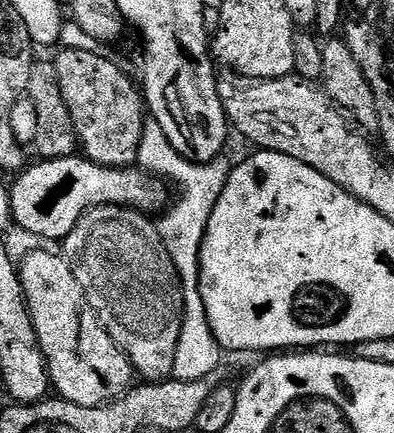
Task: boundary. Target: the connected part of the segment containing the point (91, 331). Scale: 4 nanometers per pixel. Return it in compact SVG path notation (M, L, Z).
M33 250L25 259L20 259L19 262L19 277L21 279L21 293L25 295L25 304L29 307L29 315L35 324L35 332L37 339L41 345L41 351L45 357L45 363L49 369L49 380L54 391L58 390L60 397L66 402L74 402L80 406L104 406L106 402L113 402L121 395L129 393L131 387L134 385L133 378L135 379L135 371L133 365L129 362L129 357L119 349L115 344L115 340L111 340L111 336L101 326L101 322L95 316L95 312L91 308L91 304L87 304L83 288L79 288L79 280L75 280L73 269L69 267L68 262L60 253L52 254L49 250Z

